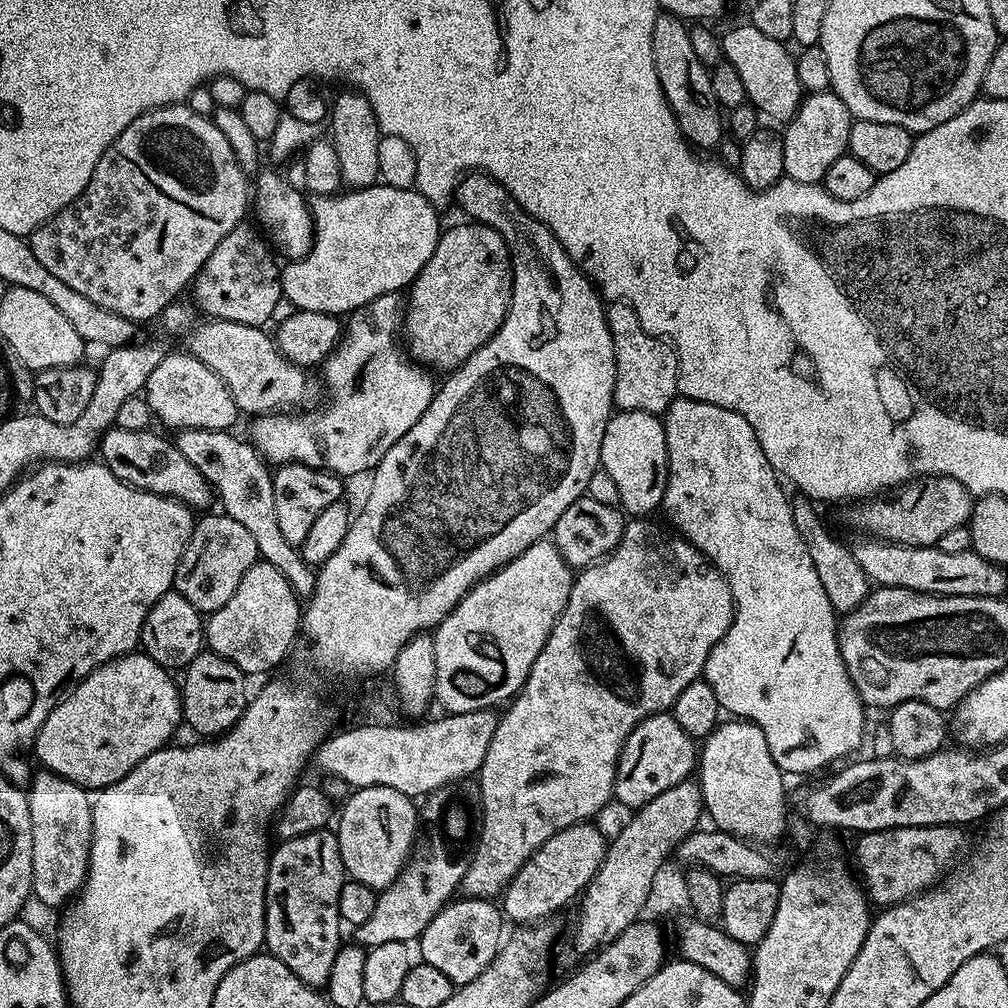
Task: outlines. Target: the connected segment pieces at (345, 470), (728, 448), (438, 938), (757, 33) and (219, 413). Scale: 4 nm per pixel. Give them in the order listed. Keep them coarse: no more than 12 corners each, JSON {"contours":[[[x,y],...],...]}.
{"contours":[[[405,297],[347,317],[328,405],[251,421],[276,466],[371,473],[438,387]],[[680,396],[667,523],[723,574],[702,679],[784,774],[864,743],[838,613],[750,422]],[[488,898],[453,899],[420,936],[419,959],[459,986],[502,945]],[[750,22],[719,37],[761,117],[791,120],[806,91],[789,45]],[[165,355],[142,393],[172,430],[231,429],[230,390],[196,356]]]}

